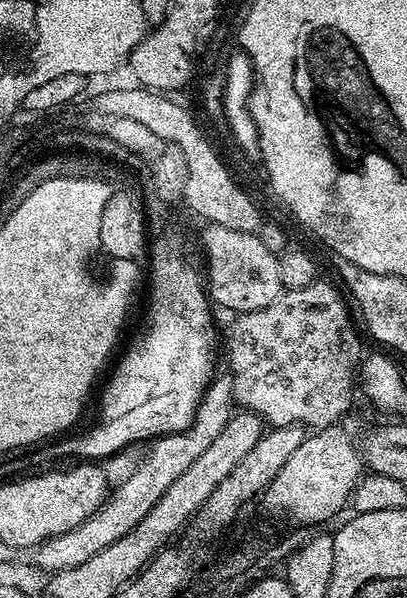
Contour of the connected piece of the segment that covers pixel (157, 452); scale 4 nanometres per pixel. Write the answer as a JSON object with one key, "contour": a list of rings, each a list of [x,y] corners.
{"contour":[[[229,373],[219,374],[204,393],[190,428],[153,440],[151,447],[154,448],[139,461],[138,468],[115,491],[113,488],[109,492],[106,502],[98,512],[85,519],[76,529],[47,539],[39,547],[33,548],[33,565],[49,573],[75,568],[88,561],[88,557],[96,557],[100,549],[112,545],[112,541],[120,541],[120,537],[140,525],[144,513],[148,513],[148,509],[152,509],[152,505],[160,501],[164,489],[168,489],[168,485],[172,485],[172,481],[176,481],[176,477],[180,477],[180,473],[184,473],[184,469],[188,469],[188,465],[192,465],[192,461],[196,461],[196,457],[200,457],[200,453],[204,453],[204,449],[208,449],[208,445],[216,441],[219,433],[224,433],[224,425],[228,425],[230,416],[236,411],[233,380]]]}

